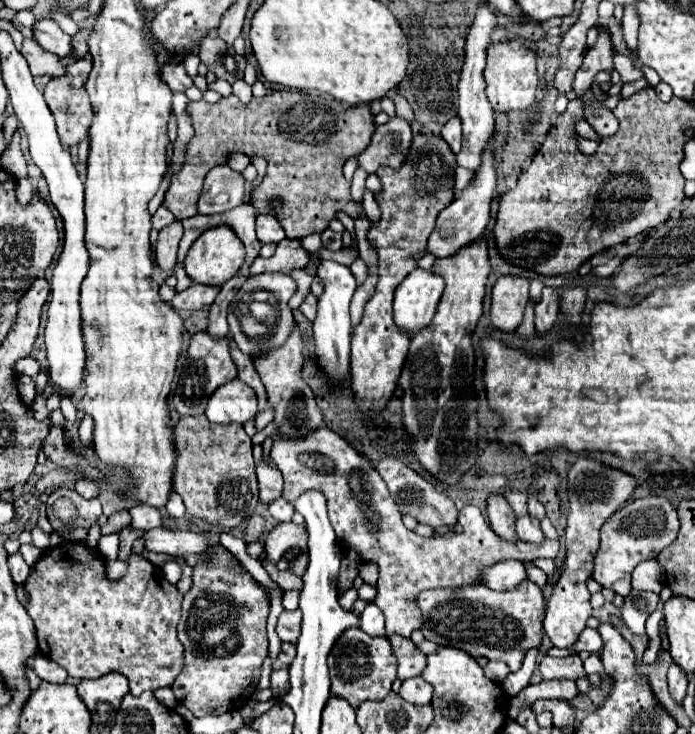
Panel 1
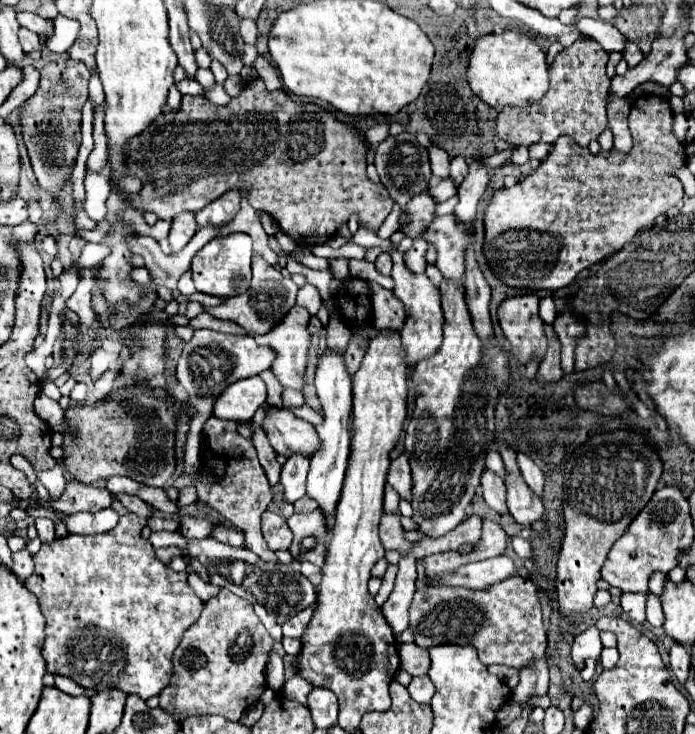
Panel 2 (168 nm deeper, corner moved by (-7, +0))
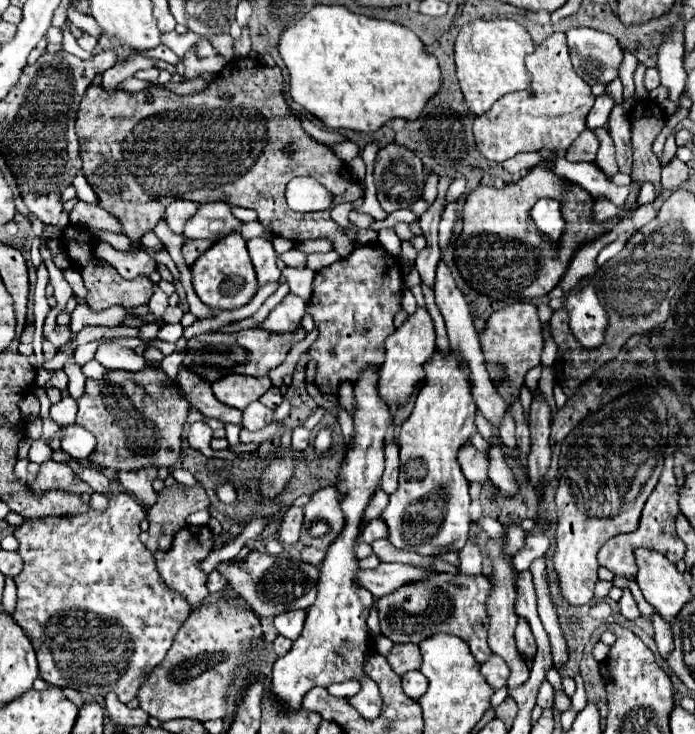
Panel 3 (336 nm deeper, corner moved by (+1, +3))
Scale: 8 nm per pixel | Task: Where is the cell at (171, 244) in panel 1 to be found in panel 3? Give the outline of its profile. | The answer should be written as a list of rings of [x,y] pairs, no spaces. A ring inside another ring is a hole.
[[[176,200],[166,208],[166,224],[174,234],[182,234],[184,232],[184,224],[190,216],[194,216],[194,212],[198,210],[196,202],[188,202],[188,200]]]

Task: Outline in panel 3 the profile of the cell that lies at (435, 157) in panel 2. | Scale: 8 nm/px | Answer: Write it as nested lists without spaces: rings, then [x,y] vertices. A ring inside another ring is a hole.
[[[430,174],[428,178],[426,178],[426,186],[424,186],[424,198],[428,200],[428,204],[432,204],[434,202],[434,198],[436,198],[436,188],[438,188],[438,174]]]

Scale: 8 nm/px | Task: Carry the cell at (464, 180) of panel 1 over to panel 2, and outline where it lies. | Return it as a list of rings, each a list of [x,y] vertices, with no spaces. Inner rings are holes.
[[[430,179],[430,195],[436,203],[444,203],[446,199],[450,199],[452,195],[456,195],[456,185],[452,183],[452,179]]]

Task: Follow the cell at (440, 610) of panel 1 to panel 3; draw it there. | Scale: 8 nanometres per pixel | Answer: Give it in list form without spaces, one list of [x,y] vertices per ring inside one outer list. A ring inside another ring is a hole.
[[[436,574],[430,580],[408,584],[398,588],[392,594],[386,594],[378,600],[380,606],[380,632],[392,642],[412,642],[420,644],[422,640],[446,632],[456,634],[468,646],[474,658],[484,664],[492,650],[488,648],[488,612],[484,608],[488,592],[492,590],[492,580],[488,576],[466,576],[466,574]]]

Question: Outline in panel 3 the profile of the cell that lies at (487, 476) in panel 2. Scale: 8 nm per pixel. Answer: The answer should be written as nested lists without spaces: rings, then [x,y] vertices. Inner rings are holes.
[[[466,444],[460,450],[458,462],[468,482],[478,482],[478,484],[488,482],[488,458],[486,454],[480,454],[472,444]]]

